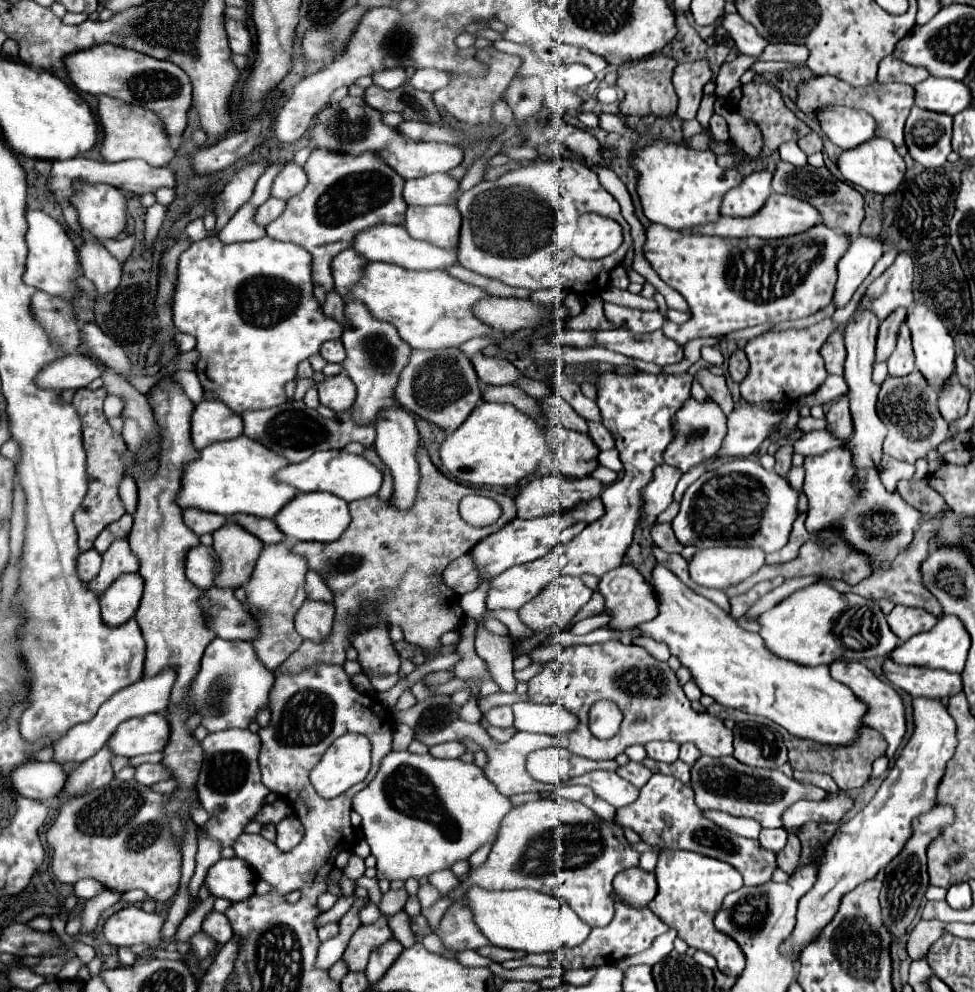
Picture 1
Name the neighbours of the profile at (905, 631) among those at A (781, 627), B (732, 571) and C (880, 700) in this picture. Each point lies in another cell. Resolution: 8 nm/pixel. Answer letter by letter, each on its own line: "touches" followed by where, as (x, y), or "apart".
A: touches (891, 629)
B: apart
C: apart

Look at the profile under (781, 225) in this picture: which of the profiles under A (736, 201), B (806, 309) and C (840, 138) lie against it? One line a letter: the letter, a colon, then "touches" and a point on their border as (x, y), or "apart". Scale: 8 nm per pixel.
A: touches (753, 215)
B: touches (754, 236)
C: apart

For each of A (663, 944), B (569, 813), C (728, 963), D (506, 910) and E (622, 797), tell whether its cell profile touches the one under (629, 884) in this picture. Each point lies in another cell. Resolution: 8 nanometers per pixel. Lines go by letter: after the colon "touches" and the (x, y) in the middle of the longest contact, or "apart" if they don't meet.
A: apart
B: touches (618, 874)
C: touches (656, 892)
D: apart
E: apart

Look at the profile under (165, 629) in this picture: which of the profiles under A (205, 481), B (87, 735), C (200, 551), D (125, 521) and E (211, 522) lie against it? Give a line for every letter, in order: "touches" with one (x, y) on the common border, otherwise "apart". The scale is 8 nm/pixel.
A: touches (179, 482)
B: touches (160, 670)
C: touches (185, 571)
D: touches (132, 525)
E: touches (188, 526)

